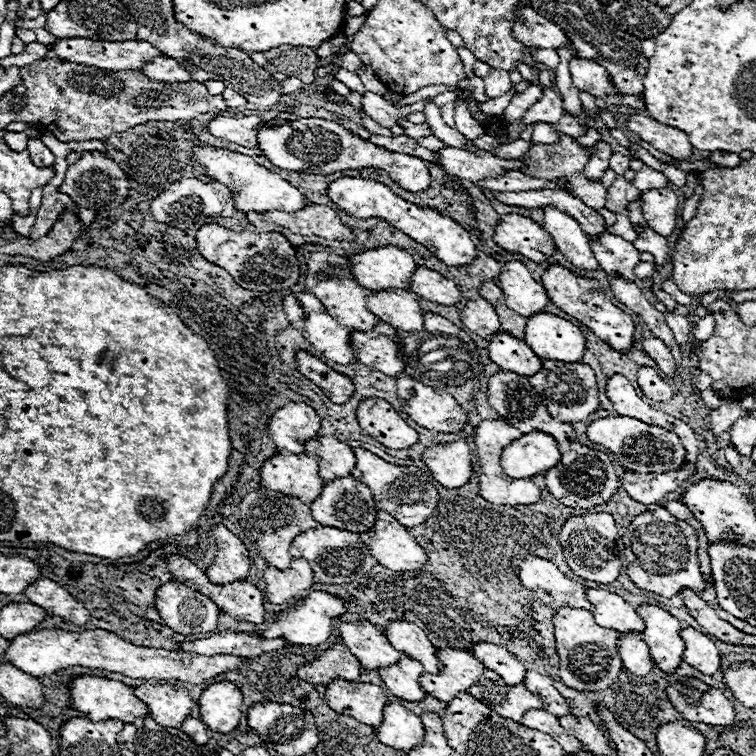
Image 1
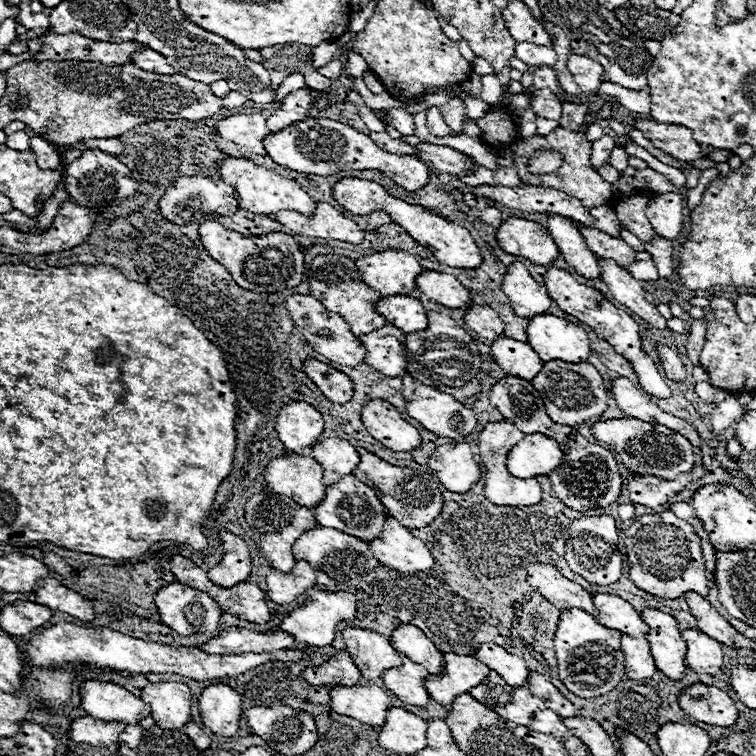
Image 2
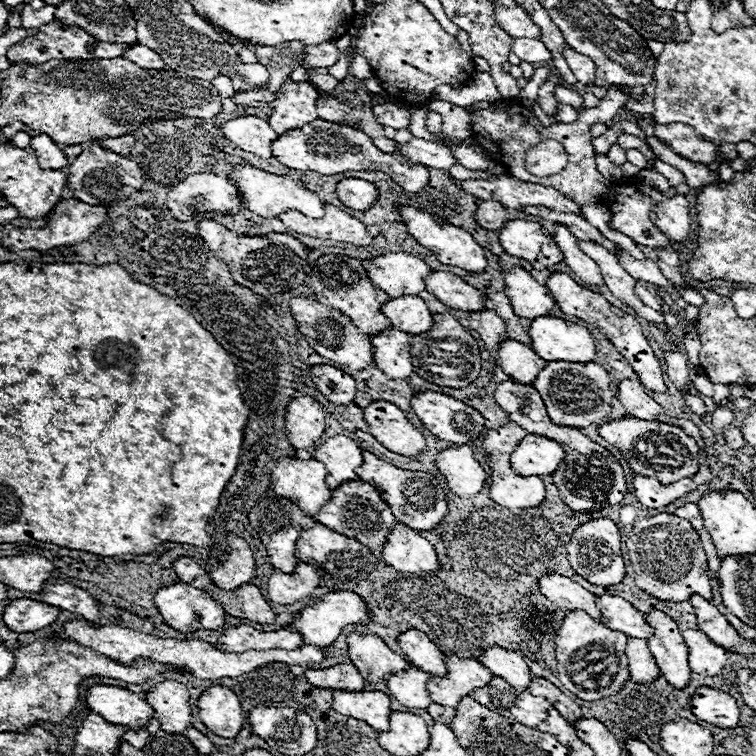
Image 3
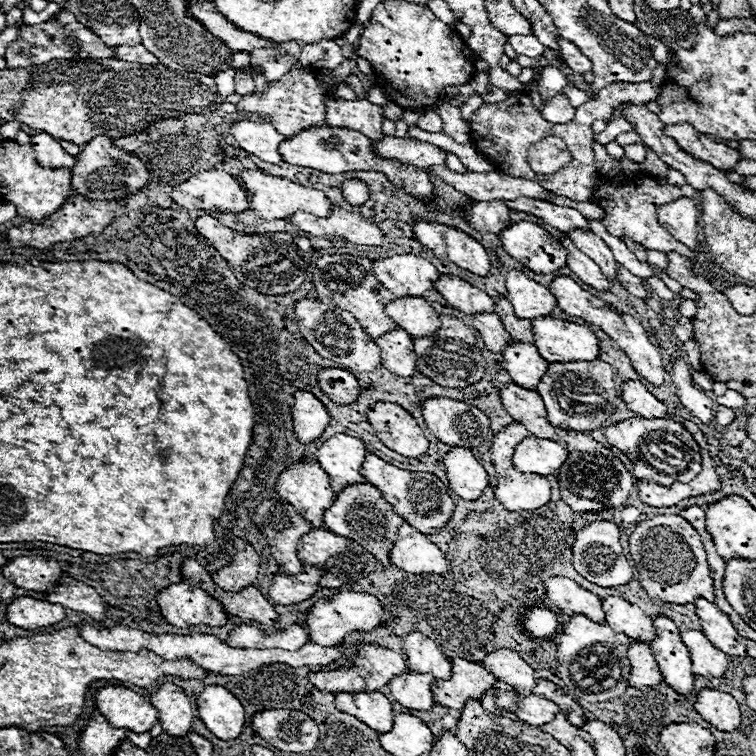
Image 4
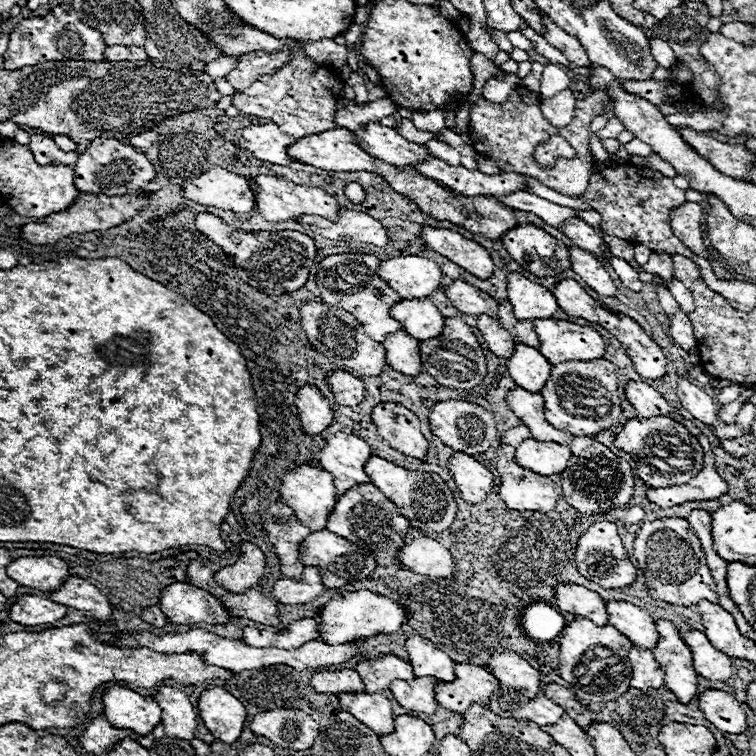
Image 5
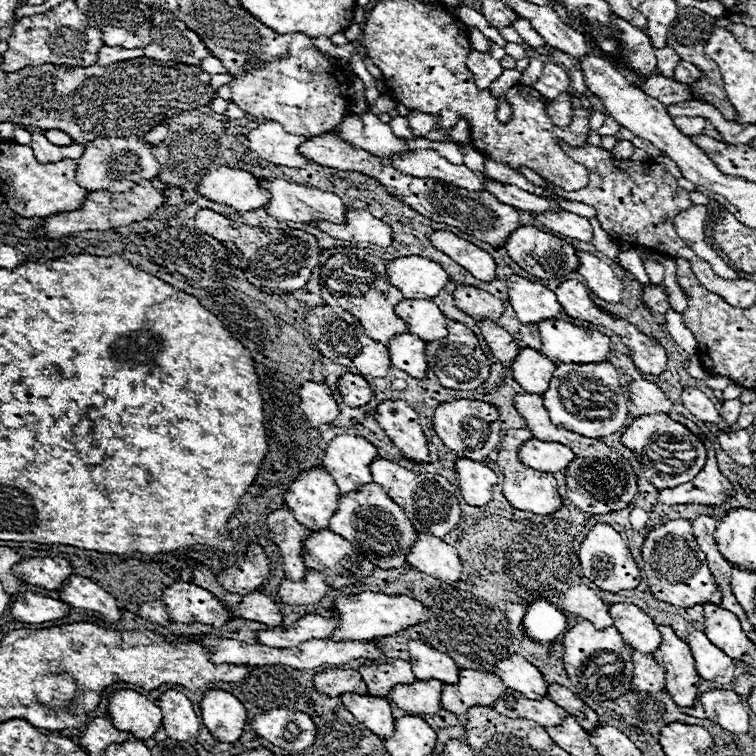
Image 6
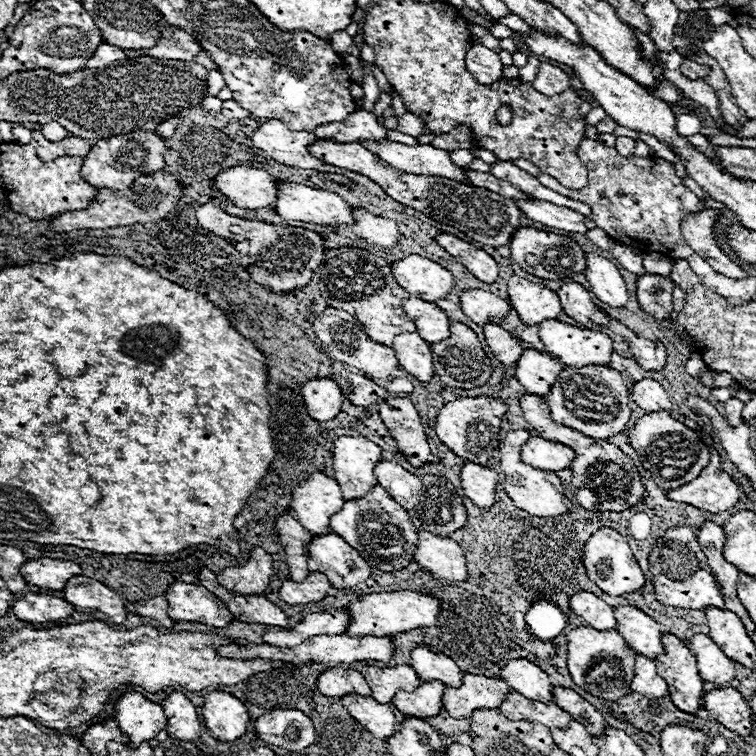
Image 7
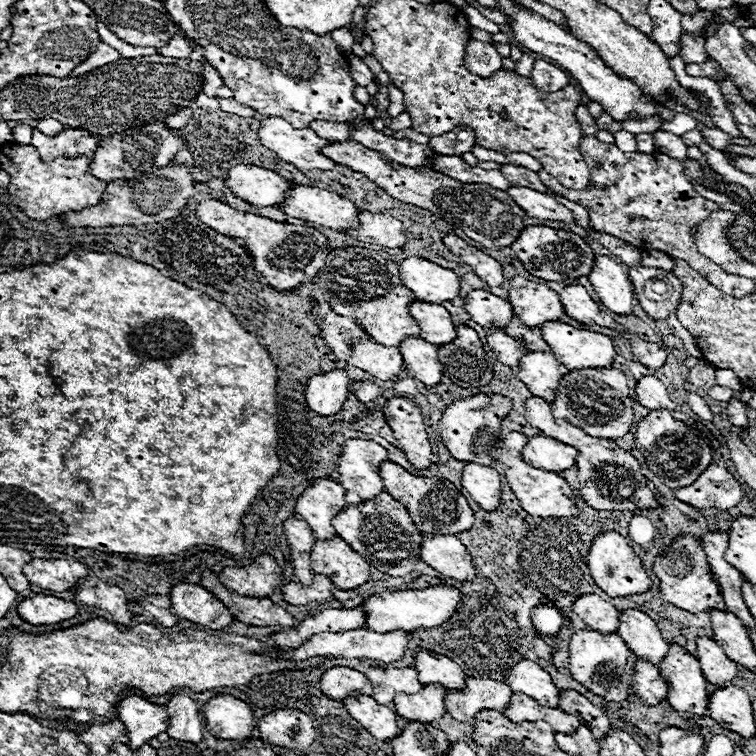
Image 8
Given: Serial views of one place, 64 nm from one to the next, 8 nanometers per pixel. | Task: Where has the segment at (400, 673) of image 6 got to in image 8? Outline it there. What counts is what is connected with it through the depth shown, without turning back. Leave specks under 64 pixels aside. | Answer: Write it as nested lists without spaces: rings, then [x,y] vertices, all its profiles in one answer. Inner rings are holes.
[[[370,666],[366,672],[366,678],[370,680],[370,684],[374,686],[374,694],[372,698],[378,704],[384,706],[392,706],[392,700],[398,692],[418,692],[422,688],[418,674],[414,668],[378,668],[378,666]]]

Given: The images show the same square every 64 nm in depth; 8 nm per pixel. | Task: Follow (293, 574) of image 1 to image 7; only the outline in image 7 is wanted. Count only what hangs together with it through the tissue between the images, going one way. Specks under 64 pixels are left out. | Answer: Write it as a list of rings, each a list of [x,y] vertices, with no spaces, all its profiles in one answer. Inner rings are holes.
[[[310,572],[310,576],[304,582],[284,580],[280,586],[280,600],[288,604],[310,604],[326,598],[322,578],[322,572]]]

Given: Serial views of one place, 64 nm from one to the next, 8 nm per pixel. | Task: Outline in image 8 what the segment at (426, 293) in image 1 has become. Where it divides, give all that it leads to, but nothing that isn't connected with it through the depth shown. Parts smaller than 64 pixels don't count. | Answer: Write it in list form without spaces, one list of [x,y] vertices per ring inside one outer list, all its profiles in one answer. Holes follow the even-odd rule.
[[[472,290],[464,296],[464,308],[484,328],[504,328],[514,316],[512,304],[486,290]]]

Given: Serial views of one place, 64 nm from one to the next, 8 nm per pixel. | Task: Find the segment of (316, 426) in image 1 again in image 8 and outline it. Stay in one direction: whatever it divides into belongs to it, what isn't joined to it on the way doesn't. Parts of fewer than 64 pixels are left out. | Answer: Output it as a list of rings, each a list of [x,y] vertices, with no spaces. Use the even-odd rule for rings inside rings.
[[[344,370],[312,376],[304,390],[308,408],[320,416],[336,414],[348,398],[348,384],[350,378],[346,376]]]

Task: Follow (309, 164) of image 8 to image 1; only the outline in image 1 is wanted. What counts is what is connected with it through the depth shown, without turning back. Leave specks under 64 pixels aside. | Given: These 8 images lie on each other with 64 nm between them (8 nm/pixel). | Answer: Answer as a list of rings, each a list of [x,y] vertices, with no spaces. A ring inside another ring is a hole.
[[[214,116],[208,120],[208,132],[218,138],[226,138],[228,142],[240,144],[244,148],[258,148],[258,126],[262,120],[258,116],[244,116],[244,118],[232,118],[232,116]]]

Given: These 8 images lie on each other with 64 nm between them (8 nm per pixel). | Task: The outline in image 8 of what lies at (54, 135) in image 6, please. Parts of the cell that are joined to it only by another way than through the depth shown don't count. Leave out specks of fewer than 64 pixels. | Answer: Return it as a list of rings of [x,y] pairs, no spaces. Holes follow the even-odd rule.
[[[48,118],[48,120],[40,120],[40,122],[36,124],[36,128],[38,128],[40,132],[44,132],[46,136],[56,136],[64,126],[62,126],[60,122],[56,122],[54,118]]]

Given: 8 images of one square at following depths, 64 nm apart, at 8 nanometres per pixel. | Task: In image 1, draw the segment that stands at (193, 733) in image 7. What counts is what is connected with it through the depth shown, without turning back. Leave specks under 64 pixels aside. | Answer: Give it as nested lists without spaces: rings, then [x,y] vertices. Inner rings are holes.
[[[142,684],[136,686],[132,692],[148,706],[150,716],[154,716],[154,720],[158,720],[158,724],[166,728],[180,728],[184,718],[190,716],[194,704],[186,688],[172,684],[164,684],[164,686]]]

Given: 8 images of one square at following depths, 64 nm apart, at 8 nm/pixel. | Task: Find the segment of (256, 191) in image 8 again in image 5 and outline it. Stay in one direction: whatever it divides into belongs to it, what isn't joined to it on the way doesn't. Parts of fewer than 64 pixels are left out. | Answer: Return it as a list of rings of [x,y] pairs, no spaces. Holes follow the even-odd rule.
[[[220,166],[206,170],[202,176],[182,184],[182,196],[202,206],[216,206],[236,214],[254,210],[254,192],[244,176]]]

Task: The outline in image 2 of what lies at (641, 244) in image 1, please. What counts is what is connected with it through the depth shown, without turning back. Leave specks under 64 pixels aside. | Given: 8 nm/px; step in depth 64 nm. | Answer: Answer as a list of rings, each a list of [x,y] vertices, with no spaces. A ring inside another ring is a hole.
[[[654,236],[650,242],[644,244],[646,252],[652,254],[652,260],[658,268],[658,274],[662,278],[670,278],[674,274],[674,248],[672,248],[672,240],[666,240],[662,236]]]

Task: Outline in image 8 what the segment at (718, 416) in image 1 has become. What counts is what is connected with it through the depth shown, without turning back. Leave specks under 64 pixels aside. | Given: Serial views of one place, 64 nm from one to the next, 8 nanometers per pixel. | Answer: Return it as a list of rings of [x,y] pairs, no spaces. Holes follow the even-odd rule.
[[[732,398],[726,406],[726,414],[728,414],[728,420],[734,424],[734,426],[748,426],[748,412],[746,412],[746,406],[742,400],[736,400]]]

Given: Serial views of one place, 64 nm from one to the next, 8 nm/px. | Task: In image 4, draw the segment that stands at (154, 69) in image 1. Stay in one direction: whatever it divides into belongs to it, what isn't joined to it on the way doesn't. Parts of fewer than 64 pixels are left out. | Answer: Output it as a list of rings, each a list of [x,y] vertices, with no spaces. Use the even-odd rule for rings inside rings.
[[[138,44],[138,46],[116,46],[114,58],[138,62],[138,64],[160,64],[160,60],[152,52],[148,52],[142,44]]]

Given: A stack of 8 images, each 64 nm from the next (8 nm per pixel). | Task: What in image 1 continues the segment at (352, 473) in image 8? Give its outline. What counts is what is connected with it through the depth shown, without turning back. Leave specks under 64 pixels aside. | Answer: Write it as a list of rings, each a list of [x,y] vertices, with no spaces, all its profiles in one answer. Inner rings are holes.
[[[332,436],[310,438],[304,446],[304,452],[318,462],[318,474],[324,484],[336,478],[350,476],[350,470],[356,464],[356,456],[352,448]]]

